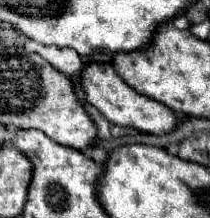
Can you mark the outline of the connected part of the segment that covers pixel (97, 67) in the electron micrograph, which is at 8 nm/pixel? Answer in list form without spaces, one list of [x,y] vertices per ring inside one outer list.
[[[100,62],[84,64],[80,72],[80,86],[86,94],[86,102],[94,106],[102,116],[106,116],[112,124],[130,126],[130,128],[136,128],[140,132],[150,132],[150,134],[164,134],[164,132],[170,132],[178,122],[178,116],[168,106],[132,90],[120,76],[116,76],[110,64],[100,64]]]

